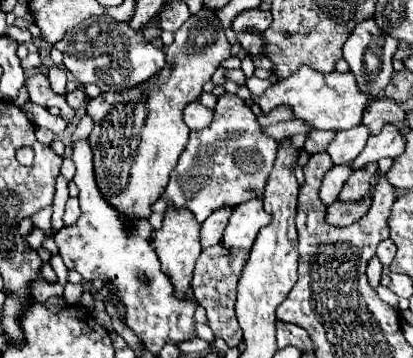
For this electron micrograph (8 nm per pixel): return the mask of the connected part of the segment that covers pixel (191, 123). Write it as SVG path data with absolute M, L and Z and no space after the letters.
M192 101L190 105L186 105L184 109L184 123L190 129L202 129L210 125L210 119L214 117L214 113L210 109L206 109L200 101Z

